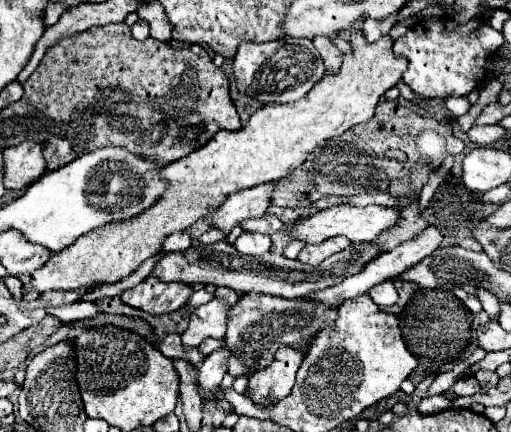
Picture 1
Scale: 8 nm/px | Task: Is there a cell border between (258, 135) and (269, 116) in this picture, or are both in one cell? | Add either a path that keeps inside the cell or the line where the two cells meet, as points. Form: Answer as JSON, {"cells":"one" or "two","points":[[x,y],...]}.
{"cells":"one","points":[[268,127]]}

